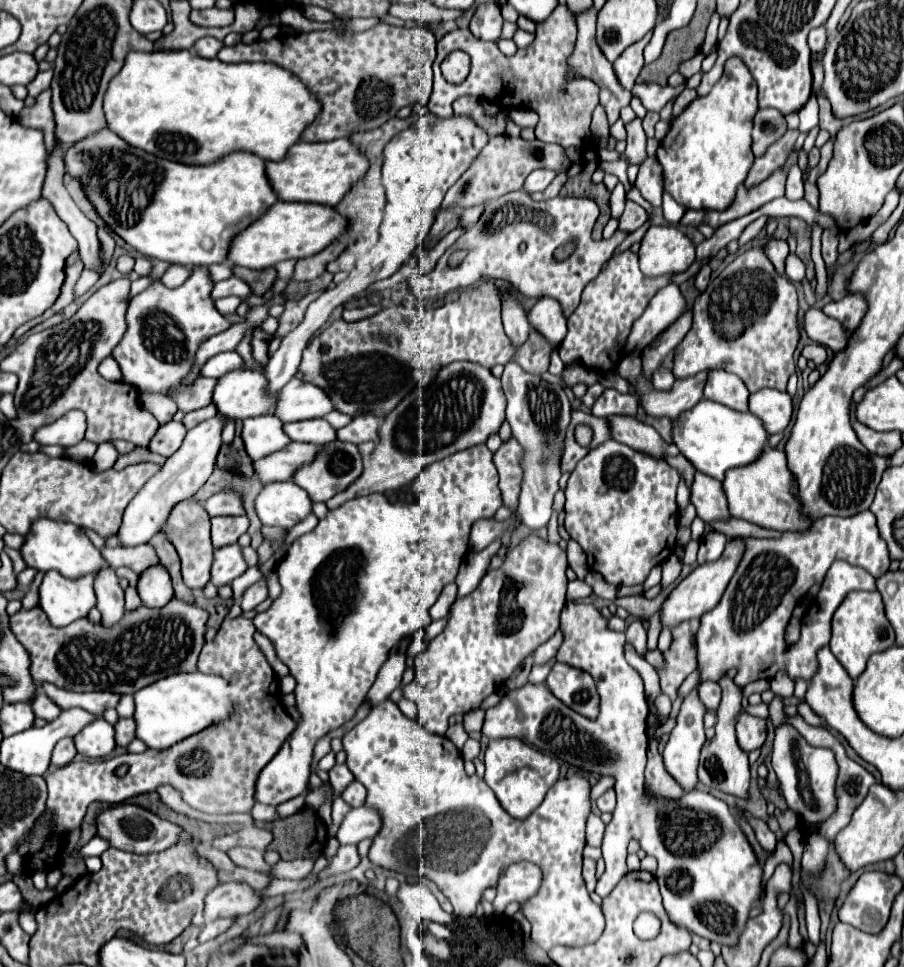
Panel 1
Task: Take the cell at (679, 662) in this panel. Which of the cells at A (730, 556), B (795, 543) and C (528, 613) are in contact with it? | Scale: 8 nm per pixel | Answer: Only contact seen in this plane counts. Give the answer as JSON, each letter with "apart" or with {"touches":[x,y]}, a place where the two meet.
{"A":{"touches":[683,620]},"B":{"touches":[695,646]},"C":"apart"}

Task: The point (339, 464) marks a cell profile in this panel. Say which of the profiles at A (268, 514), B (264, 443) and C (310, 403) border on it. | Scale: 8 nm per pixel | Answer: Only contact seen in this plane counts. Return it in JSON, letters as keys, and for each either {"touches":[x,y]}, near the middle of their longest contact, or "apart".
{"A":{"touches":[303,489]},"B":"apart","C":"apart"}

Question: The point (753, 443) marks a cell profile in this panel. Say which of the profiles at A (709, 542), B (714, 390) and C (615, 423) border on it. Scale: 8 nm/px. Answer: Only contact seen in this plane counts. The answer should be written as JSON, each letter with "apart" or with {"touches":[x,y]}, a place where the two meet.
{"A":"apart","B":{"touches":[724,405]},"C":{"touches":[676,447]}}

